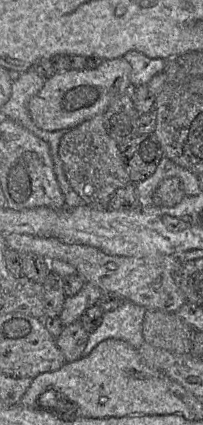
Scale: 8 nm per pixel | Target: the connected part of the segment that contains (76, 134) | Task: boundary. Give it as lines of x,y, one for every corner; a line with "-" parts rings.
104,114
93,116
68,130
60,140
59,157
69,184
83,204
109,209
108,204
114,193
130,183
119,146
106,131

